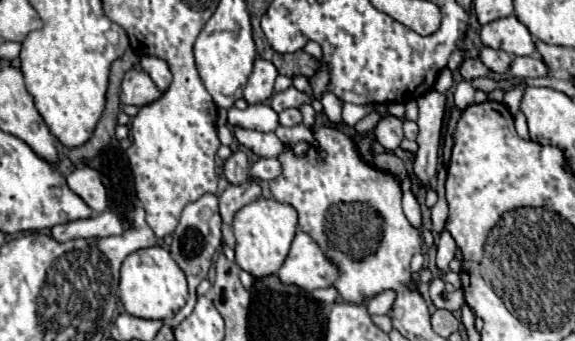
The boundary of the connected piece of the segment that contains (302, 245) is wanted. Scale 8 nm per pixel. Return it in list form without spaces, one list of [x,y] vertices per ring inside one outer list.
[[[297,231],[291,251],[277,271],[277,277],[285,285],[297,285],[305,291],[329,287],[337,279],[337,267],[325,259],[317,243],[309,235]]]

